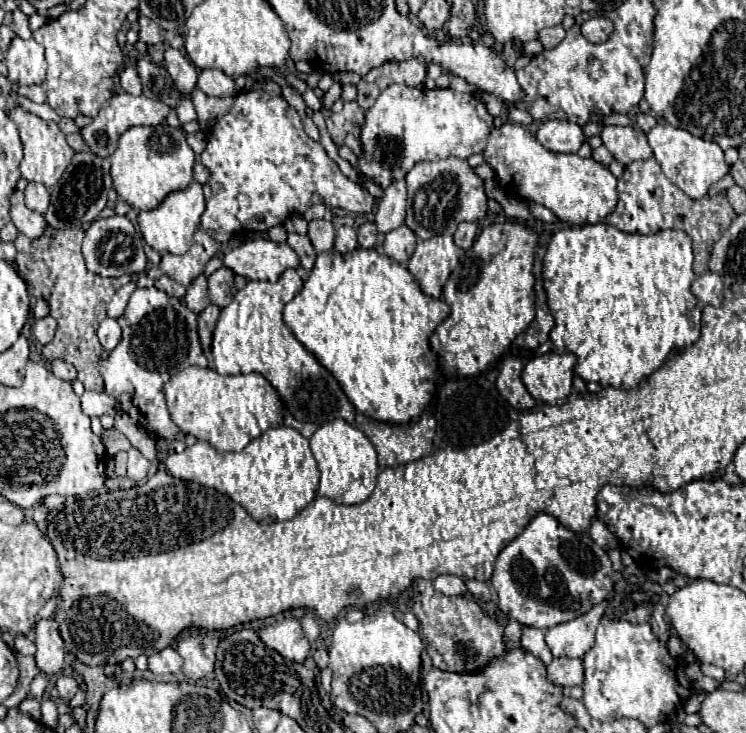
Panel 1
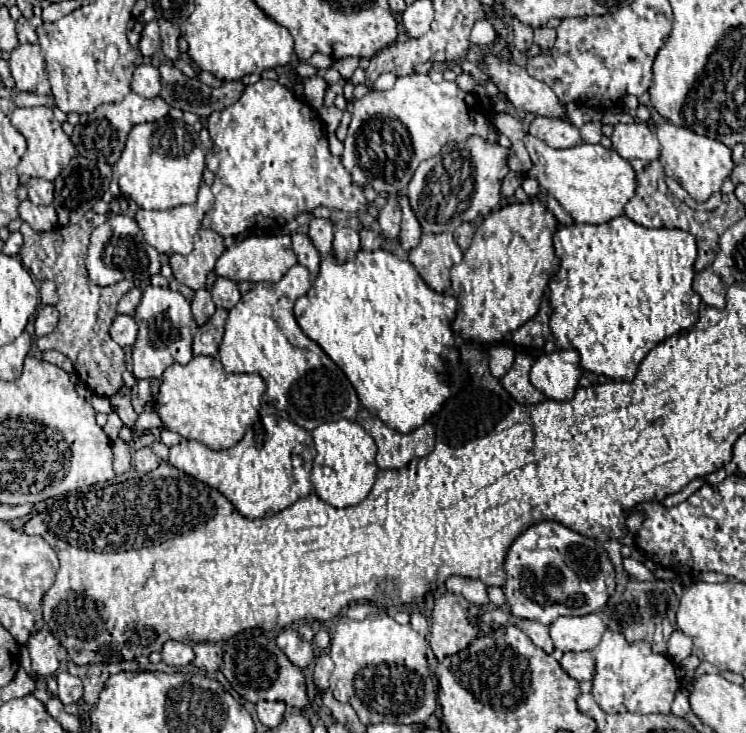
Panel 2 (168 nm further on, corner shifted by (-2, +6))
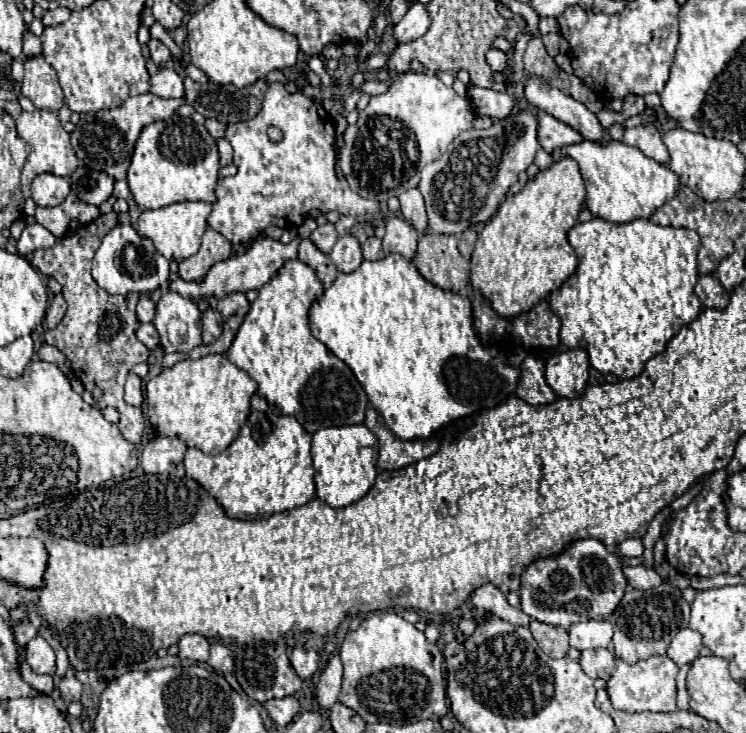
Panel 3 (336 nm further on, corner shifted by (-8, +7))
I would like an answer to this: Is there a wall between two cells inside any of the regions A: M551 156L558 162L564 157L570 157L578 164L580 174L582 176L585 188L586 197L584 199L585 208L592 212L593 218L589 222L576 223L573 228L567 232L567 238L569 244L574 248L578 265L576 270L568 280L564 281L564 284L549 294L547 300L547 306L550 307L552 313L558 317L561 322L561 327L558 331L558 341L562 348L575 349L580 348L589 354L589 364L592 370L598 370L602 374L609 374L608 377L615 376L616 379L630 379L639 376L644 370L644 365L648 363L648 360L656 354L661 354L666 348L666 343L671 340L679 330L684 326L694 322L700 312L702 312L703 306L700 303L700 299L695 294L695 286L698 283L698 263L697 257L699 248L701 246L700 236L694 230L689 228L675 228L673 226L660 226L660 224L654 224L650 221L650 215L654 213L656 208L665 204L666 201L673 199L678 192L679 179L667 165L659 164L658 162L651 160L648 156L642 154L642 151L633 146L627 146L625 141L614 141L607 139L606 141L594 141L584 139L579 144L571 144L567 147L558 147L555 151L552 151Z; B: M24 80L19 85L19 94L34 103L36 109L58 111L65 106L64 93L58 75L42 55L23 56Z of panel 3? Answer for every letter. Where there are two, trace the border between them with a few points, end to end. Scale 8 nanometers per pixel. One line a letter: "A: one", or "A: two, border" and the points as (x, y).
A: two, border (593, 217), (601, 217), (613, 223), (623, 223), (637, 217), (646, 217), (648, 219)
B: one

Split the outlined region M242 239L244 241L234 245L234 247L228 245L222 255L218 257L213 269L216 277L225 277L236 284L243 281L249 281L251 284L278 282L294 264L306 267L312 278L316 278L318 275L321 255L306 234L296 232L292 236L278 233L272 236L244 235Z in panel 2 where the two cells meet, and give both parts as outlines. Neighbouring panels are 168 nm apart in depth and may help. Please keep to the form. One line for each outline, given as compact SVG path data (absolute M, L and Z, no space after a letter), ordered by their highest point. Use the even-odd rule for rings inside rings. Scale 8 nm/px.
M293 233L292 250L296 254L297 264L303 265L316 278L320 270L321 255L306 234Z
M275 233L272 236L248 236L242 237L244 241L230 247L228 245L222 255L216 260L214 273L216 277L225 277L240 284L243 281L249 281L251 284L260 282L278 282L284 274L297 264L296 254L292 250L291 235L280 235Z

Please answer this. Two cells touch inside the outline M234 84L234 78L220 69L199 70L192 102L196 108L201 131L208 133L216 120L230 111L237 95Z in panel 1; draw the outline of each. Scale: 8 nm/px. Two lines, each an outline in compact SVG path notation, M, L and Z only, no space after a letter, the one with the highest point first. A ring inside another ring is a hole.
M208 68L199 70L197 87L208 97L237 95L234 84L234 78L229 77L220 69Z
M198 87L192 93L192 102L196 108L197 121L201 125L201 131L208 133L209 129L226 115L236 100L236 95L226 97L208 97Z

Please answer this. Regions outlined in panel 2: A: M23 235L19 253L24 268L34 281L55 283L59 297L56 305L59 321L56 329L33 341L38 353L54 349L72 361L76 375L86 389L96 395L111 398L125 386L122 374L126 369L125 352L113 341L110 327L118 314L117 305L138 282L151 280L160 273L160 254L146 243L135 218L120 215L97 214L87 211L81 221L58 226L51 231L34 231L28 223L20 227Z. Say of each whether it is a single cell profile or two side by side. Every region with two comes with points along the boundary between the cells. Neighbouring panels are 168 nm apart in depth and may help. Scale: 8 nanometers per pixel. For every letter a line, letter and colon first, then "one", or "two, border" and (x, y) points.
A: two, border (108, 215), (90, 234), (84, 260), (87, 275), (99, 286), (125, 279), (136, 283)

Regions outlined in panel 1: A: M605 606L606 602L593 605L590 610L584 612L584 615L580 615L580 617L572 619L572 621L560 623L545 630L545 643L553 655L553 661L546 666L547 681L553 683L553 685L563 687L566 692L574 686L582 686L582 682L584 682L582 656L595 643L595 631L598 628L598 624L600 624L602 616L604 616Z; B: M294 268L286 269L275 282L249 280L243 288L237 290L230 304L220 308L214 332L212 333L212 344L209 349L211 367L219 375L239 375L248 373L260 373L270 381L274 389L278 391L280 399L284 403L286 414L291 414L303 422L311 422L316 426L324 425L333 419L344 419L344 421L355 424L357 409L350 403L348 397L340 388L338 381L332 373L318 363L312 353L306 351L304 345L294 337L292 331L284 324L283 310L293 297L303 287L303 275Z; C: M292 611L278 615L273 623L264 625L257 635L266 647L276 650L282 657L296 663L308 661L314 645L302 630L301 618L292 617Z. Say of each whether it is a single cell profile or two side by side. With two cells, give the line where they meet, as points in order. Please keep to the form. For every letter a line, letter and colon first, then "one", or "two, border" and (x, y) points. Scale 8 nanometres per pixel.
A: two, border (553, 658), (559, 656), (581, 658)
B: one
C: one

